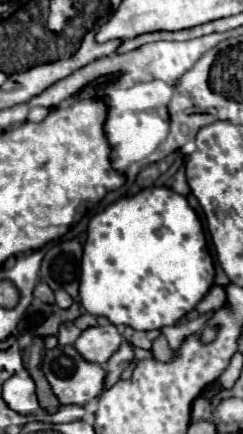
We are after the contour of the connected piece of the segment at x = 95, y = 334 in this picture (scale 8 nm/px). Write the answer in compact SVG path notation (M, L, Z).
M95 326L83 330L73 346L87 362L105 364L109 356L119 348L121 342L123 338L115 326L105 326L105 328Z

